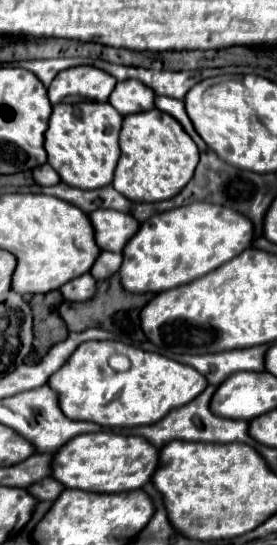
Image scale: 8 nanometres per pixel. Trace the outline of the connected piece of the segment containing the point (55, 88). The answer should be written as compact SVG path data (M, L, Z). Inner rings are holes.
M76 66L62 70L50 84L48 96L52 104L76 104L76 102L108 102L110 92L114 90L116 80L94 68L94 66Z

